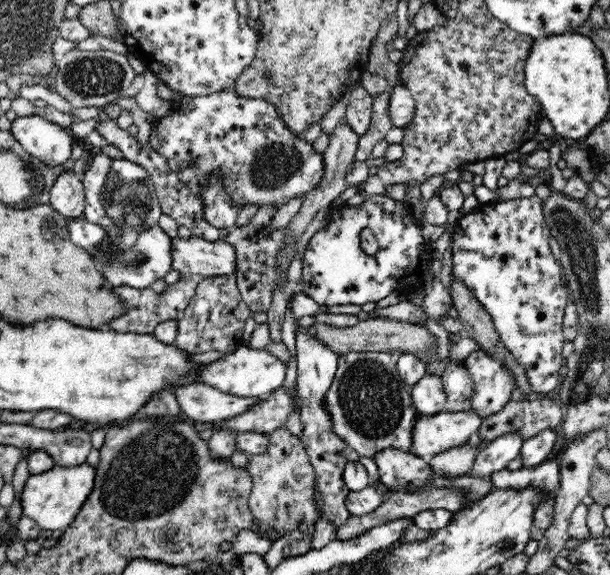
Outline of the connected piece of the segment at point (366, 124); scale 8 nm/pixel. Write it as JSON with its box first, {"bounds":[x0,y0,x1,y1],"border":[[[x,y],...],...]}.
{"bounds":[345,84,373,137],"border":[[[361,84],[353,85],[350,88],[345,122],[360,137],[369,130],[373,114],[372,106],[372,95]]]}

